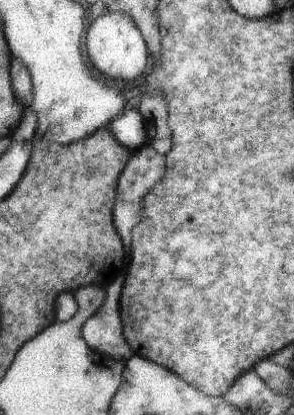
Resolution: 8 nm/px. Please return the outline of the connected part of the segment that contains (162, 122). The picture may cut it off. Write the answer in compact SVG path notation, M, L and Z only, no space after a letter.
M162 94L142 95L139 111L145 120L148 144L156 148L160 154L167 155L174 148L174 144L166 100L162 98Z

